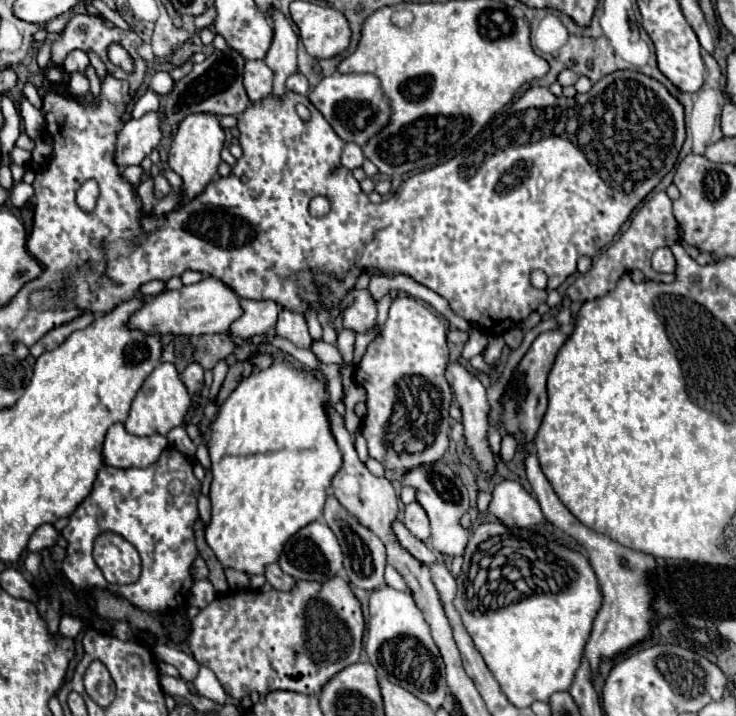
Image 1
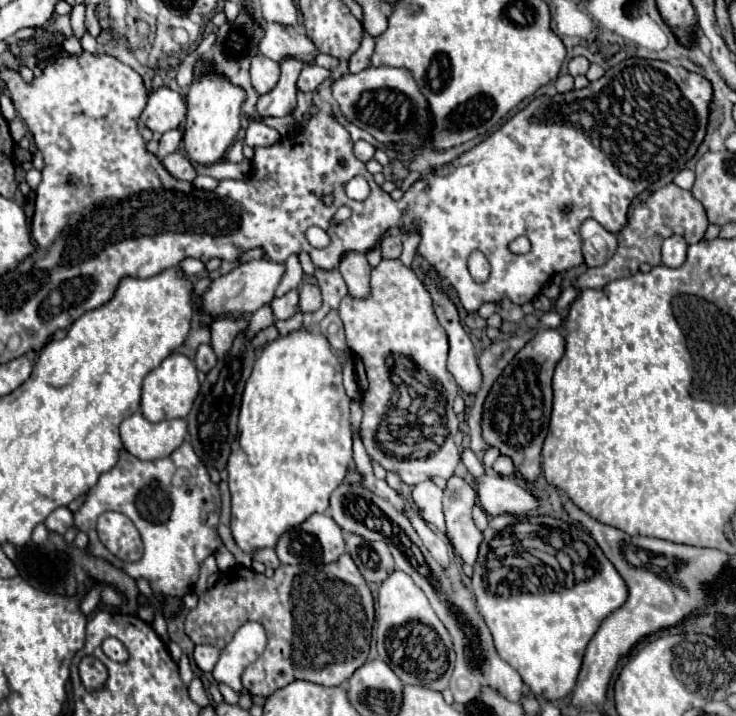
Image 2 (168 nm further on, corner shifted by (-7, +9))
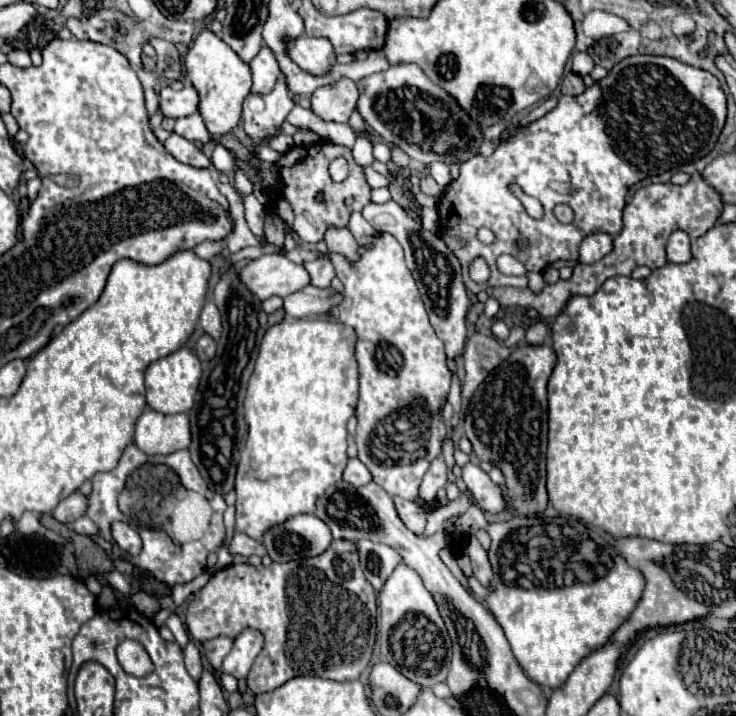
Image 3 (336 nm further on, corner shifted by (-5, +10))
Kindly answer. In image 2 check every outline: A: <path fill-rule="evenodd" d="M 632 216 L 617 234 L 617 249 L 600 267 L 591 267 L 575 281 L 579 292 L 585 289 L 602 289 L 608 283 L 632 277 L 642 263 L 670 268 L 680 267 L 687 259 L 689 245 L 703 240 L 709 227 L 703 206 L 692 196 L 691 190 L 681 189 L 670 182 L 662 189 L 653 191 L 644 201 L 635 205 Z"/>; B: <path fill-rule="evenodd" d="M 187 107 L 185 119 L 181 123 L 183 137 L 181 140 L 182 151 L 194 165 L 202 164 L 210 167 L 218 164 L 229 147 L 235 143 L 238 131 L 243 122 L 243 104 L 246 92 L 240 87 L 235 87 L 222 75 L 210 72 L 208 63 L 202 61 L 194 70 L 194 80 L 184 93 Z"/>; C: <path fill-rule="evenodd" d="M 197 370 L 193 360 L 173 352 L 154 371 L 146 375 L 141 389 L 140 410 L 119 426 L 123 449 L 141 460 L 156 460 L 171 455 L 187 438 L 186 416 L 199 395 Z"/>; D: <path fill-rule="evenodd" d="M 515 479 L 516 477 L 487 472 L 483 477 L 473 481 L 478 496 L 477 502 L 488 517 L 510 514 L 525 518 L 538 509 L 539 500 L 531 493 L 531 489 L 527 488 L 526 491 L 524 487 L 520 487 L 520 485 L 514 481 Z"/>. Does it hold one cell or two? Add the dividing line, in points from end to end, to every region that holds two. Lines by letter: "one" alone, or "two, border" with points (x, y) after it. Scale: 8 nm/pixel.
A: two, border (688, 245), (678, 234), (668, 236), (661, 243), (660, 247), (660, 261), (663, 265)
B: one
C: two, border (139, 412), (152, 422), (166, 418), (184, 419)
D: one

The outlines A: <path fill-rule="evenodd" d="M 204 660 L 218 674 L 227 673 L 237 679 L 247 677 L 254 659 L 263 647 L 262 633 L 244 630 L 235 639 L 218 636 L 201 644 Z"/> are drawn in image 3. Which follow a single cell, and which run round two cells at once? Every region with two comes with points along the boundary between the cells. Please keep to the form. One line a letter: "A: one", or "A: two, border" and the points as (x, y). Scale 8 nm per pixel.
A: two, border (234, 639), (233, 646), (222, 660), (221, 672)

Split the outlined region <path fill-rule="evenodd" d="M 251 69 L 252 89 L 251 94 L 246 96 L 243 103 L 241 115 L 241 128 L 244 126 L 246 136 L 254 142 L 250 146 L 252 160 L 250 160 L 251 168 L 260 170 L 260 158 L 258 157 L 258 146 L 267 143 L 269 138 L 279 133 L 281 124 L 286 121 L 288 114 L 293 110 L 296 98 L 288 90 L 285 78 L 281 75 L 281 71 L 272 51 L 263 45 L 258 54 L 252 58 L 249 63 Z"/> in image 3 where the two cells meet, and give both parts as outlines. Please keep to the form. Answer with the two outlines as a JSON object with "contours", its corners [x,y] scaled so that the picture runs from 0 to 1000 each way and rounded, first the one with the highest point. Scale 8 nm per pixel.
{"contours":[[[[357,63],[338,88],[341,96],[341,128],[364,131],[382,106],[382,99],[370,71]]],[[[382,105],[364,131],[341,128],[334,134],[327,161],[327,179],[332,176],[334,190],[345,198],[340,204],[342,223],[341,235],[353,237],[351,204],[363,200],[365,193],[379,186],[382,173],[389,169],[398,154],[402,137],[391,126],[387,109]]]]}

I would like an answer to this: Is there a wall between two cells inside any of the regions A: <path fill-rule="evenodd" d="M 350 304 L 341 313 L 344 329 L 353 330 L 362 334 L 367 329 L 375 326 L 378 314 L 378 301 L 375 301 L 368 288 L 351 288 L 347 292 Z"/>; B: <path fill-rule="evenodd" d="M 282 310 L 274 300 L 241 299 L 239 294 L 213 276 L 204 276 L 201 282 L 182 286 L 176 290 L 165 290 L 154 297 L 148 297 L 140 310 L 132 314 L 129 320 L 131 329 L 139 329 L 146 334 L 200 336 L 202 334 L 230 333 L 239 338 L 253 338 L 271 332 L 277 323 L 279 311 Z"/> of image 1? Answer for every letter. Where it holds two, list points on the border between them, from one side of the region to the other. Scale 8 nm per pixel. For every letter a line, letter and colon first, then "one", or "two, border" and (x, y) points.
A: one
B: two, border (241, 299), (239, 303), (242, 312), (229, 327), (230, 332)

